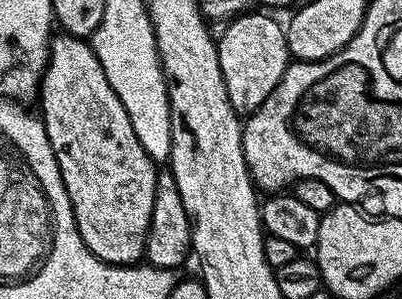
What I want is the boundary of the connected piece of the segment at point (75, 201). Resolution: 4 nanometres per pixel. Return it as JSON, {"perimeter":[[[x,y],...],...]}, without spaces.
{"perimeter":[[[67,33],[57,34],[55,38],[51,40],[50,50],[48,52],[48,67],[44,70],[44,80],[40,82],[40,90],[38,92],[38,104],[39,103],[41,109],[44,110],[44,115],[42,114],[44,132],[52,146],[52,152],[56,158],[56,164],[62,177],[62,185],[70,197],[70,205],[76,218],[76,228],[82,237],[82,241],[86,241],[86,245],[103,263],[113,265],[139,264],[141,260],[144,259],[144,242],[148,239],[150,213],[154,209],[154,193],[156,192],[158,167],[154,160],[146,153],[143,138],[134,133],[134,125],[130,121],[130,117],[126,113],[126,109],[122,105],[118,93],[114,93],[110,81],[106,81],[106,73],[94,53],[91,42],[77,39],[76,36]]]}

